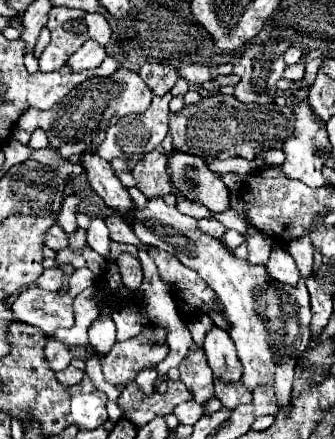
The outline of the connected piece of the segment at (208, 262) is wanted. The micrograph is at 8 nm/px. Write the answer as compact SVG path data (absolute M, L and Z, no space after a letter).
M148 198L144 208L136 206L124 220L142 244L176 254L184 266L196 270L198 276L218 294L224 316L230 322L228 332L244 366L242 384L252 392L258 386L274 388L278 410L288 412L296 358L310 342L310 296L306 290L306 278L300 278L296 288L282 282L268 282L266 266L252 266L248 260L232 256L220 240L200 232L194 218L184 216L178 208L166 206L162 198Z

